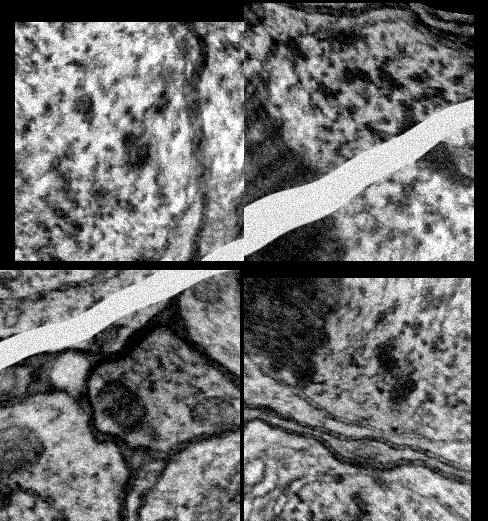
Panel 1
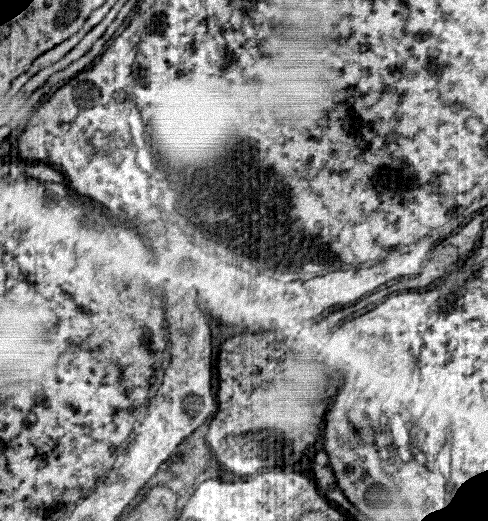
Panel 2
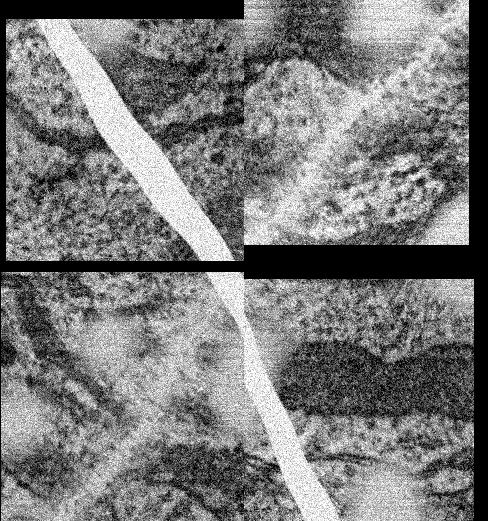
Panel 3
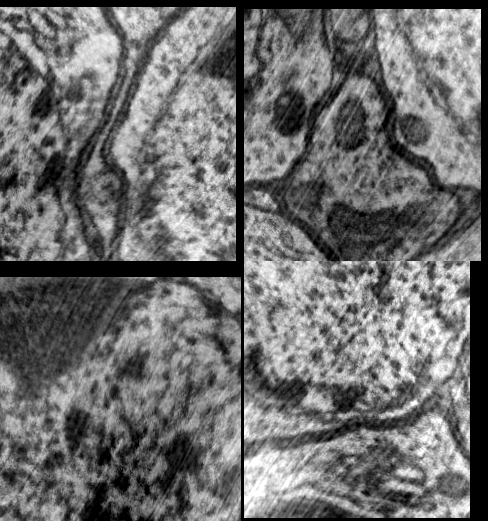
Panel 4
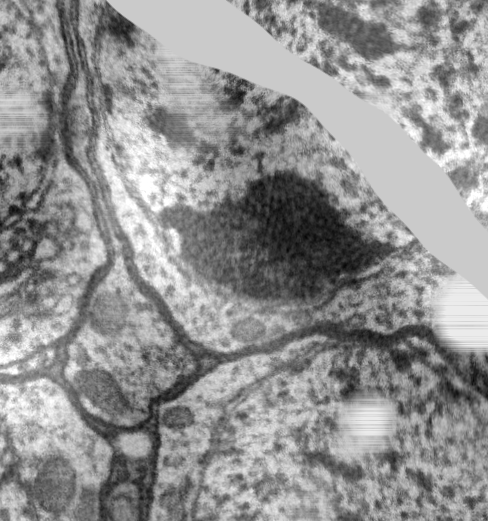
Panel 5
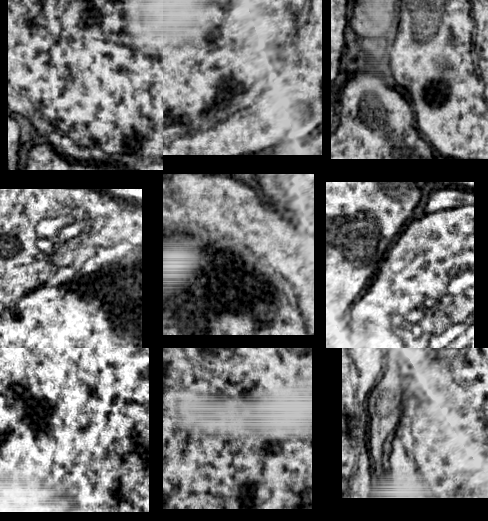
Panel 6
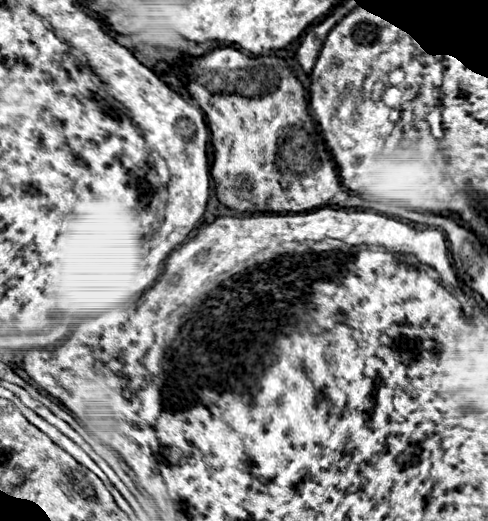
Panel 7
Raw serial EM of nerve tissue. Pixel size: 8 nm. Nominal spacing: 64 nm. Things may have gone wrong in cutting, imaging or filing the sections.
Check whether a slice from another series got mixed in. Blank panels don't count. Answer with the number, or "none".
3

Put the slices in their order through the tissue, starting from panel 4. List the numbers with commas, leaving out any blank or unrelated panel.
4, 6, 7, 2, 5, 1

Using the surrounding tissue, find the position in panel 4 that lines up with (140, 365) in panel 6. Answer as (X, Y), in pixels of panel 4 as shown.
(90, 412)

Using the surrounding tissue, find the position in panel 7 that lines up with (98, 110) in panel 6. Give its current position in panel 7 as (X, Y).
(37, 293)

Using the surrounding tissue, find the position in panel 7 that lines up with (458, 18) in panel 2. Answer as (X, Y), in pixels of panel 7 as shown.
(469, 482)

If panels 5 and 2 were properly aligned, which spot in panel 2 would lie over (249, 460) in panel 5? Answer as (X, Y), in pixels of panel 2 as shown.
(116, 399)

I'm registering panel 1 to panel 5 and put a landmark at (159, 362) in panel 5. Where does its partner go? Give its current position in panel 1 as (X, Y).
(161, 352)

